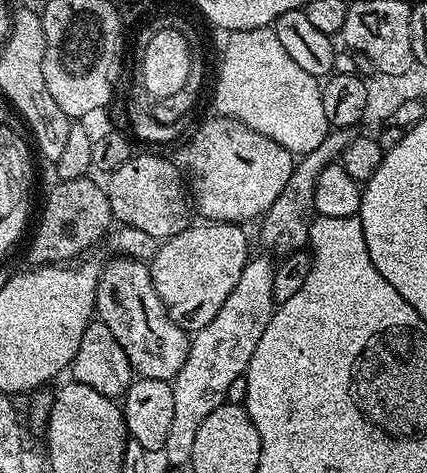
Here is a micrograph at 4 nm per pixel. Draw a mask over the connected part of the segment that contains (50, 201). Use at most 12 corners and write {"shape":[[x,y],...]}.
{"shape":[[91,178],[59,180],[43,204],[30,263],[66,265],[113,224]]}

